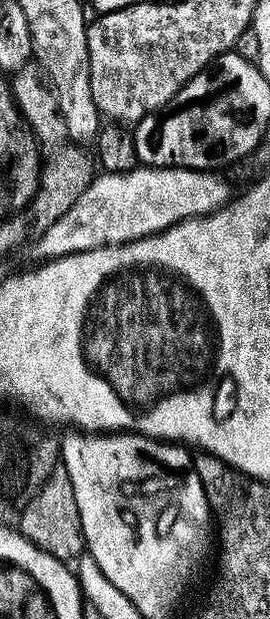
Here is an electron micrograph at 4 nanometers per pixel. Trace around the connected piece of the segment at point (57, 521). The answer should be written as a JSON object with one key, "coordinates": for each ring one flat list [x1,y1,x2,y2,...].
{"coordinates":[[63,464,55,466,51,478,39,488,37,495,33,495,29,507,25,507,19,516,17,529,41,551,53,555,58,561,74,562,84,552,81,511,77,511,77,495,73,495,73,483,69,483,69,471,65,471]]}

